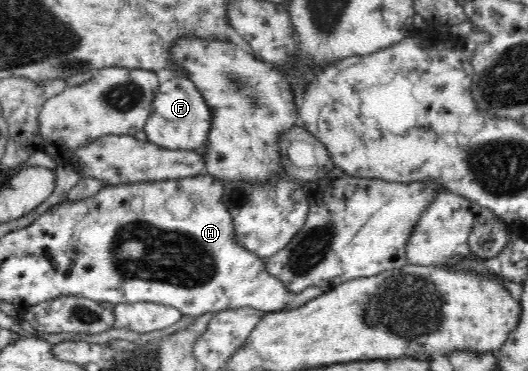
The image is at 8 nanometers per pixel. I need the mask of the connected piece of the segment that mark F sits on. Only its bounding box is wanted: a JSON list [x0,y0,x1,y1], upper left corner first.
[144,75,212,151]

